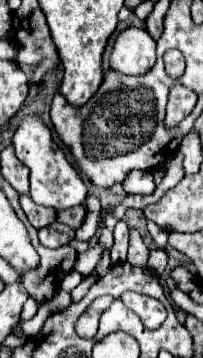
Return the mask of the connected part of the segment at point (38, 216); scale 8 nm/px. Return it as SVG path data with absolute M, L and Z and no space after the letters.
M28 194L20 196L20 204L22 204L22 208L24 208L24 212L26 212L28 220L30 220L30 224L34 228L38 228L38 230L44 228L44 226L48 226L48 224L52 224L56 220L56 210L54 208L42 208L40 204L34 204L34 200L30 200Z

